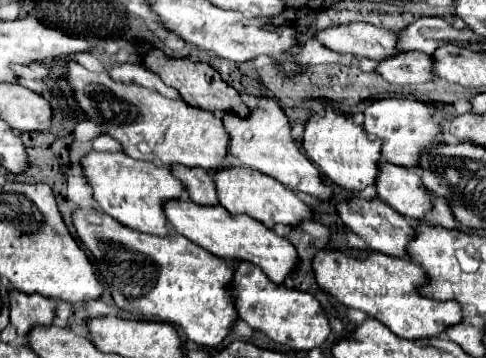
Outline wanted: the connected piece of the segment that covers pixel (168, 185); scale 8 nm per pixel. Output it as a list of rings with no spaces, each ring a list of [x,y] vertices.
[[[90,152],[88,156],[84,156],[82,166],[94,190],[94,200],[104,214],[114,216],[116,222],[136,232],[154,236],[170,234],[170,226],[166,228],[164,204],[170,200],[182,200],[186,196],[186,186],[178,178],[174,178],[168,168],[154,162],[134,160],[122,152]]]

